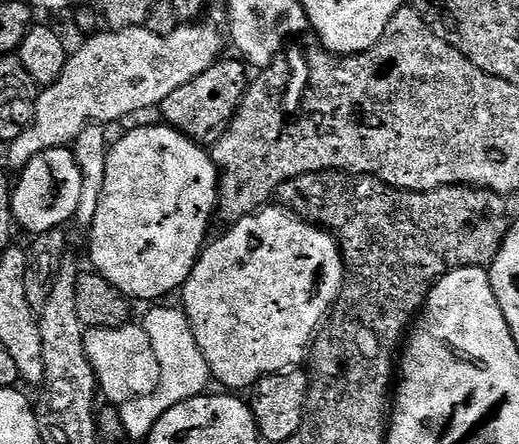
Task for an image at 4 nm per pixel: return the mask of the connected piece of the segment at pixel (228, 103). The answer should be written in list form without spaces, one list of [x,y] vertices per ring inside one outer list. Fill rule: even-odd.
[[[241,59],[218,60],[210,69],[192,78],[187,85],[180,86],[178,90],[173,90],[172,94],[164,98],[160,105],[163,116],[161,119],[194,143],[213,146],[225,134],[226,127],[229,126],[246,92],[248,85],[246,70],[247,65]]]

